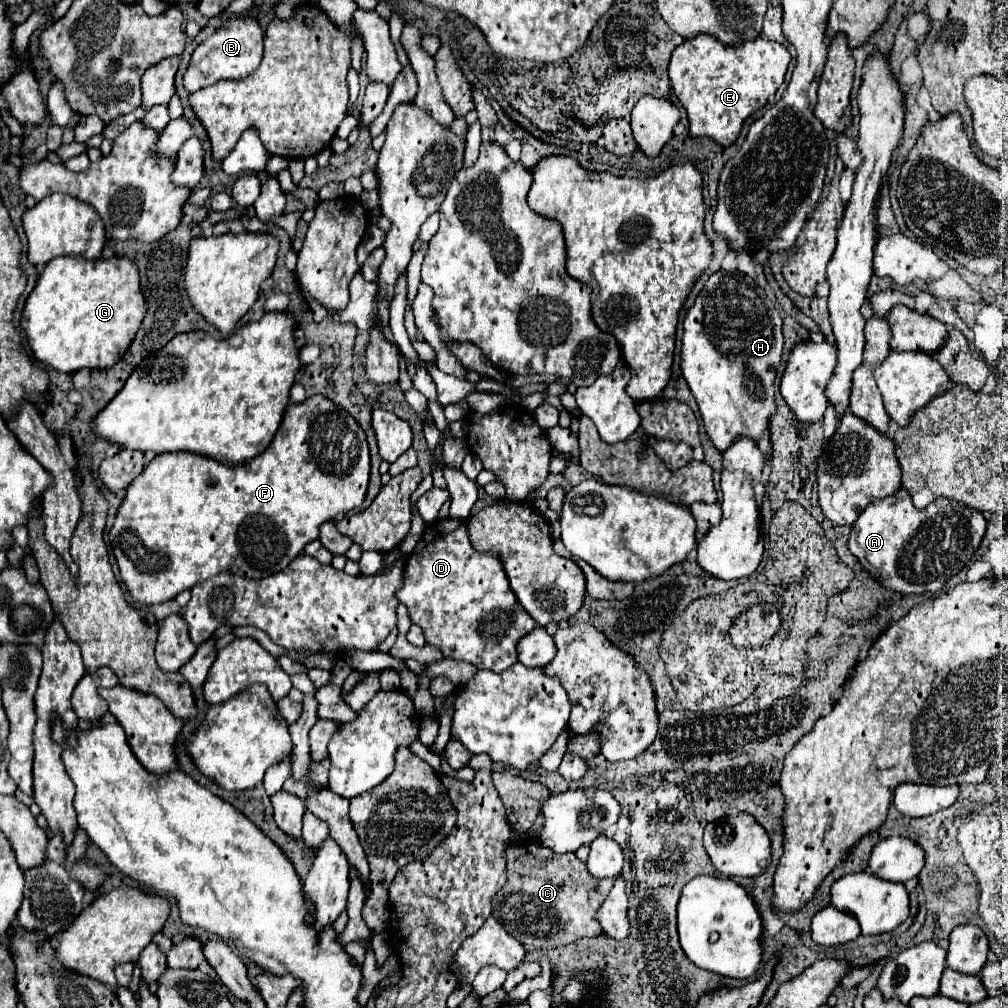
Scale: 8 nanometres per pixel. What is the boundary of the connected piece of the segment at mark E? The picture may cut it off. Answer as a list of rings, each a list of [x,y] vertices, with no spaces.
[[[702,33],[678,45],[672,53],[668,75],[678,101],[688,113],[690,137],[710,137],[718,145],[730,147],[738,139],[744,121],[762,109],[784,83],[788,63],[790,53],[784,45],[760,37],[730,47]]]

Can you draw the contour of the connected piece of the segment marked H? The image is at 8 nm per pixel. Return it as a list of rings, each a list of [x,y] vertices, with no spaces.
[[[718,271],[710,275],[684,319],[680,369],[698,403],[706,435],[720,453],[724,453],[738,437],[748,437],[758,443],[764,437],[764,431],[770,429],[770,419],[776,413],[774,379],[782,361],[782,351],[782,319],[764,289],[752,277],[736,271]]]

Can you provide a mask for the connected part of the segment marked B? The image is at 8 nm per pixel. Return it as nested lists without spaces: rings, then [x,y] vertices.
[[[230,19],[220,29],[216,29],[206,41],[202,41],[190,61],[190,67],[184,73],[184,87],[188,93],[194,93],[202,87],[208,87],[222,79],[242,79],[258,69],[262,59],[262,39],[264,31],[256,19]]]

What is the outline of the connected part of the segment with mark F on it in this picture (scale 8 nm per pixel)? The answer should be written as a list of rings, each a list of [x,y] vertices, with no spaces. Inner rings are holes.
[[[314,395],[304,403],[288,405],[270,447],[246,465],[226,467],[216,459],[190,451],[156,455],[130,485],[108,539],[132,597],[146,605],[164,603],[222,571],[262,579],[286,569],[306,543],[318,539],[322,523],[362,505],[368,479],[370,451],[358,421],[330,399]]]

